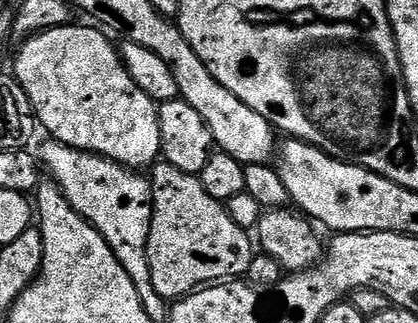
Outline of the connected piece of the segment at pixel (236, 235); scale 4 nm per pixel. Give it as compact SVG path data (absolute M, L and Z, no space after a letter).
M165 161L155 162L153 171L150 197L154 208L148 233L148 269L152 269L152 285L160 298L177 301L207 285L245 276L248 265L256 254L255 244L248 232L240 229L236 221L232 221L223 204L204 193L204 185L197 175L184 173Z

